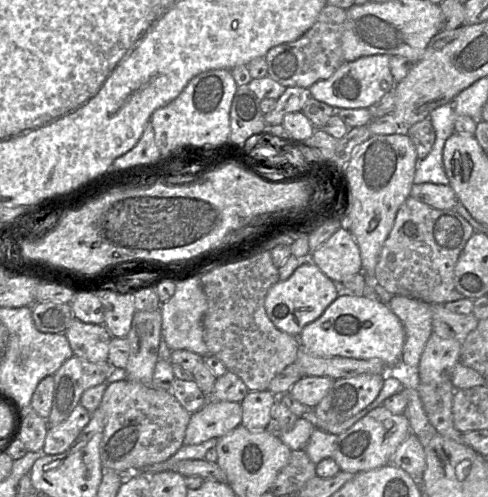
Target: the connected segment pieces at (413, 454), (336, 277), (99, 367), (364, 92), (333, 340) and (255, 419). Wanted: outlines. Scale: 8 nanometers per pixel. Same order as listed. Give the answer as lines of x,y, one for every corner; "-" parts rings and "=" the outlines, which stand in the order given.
414,433
400,444
392,457
392,464
407,472
416,480
422,480
426,468
424,447
=
347,227
339,228
311,253
311,261
336,284
362,272
360,249
=
73,355
55,372
54,395
48,417
48,429
65,421
89,388
106,383
112,371
106,362
92,363
=
376,54
344,62
330,78
309,87
311,97
333,108
369,108
395,88
396,82
390,70
391,57
387,54
=
339,295
318,319
302,329
298,339
302,349
320,357
380,359
398,368
403,364
404,327
389,305
378,299
=
268,390
249,391
240,403
242,407
240,425
252,432
265,431
271,418
271,409
277,399
278,396

